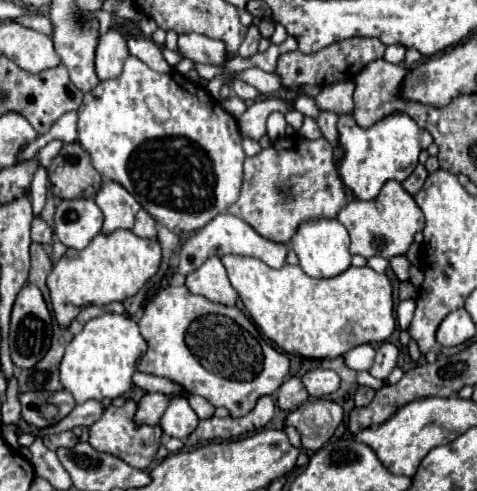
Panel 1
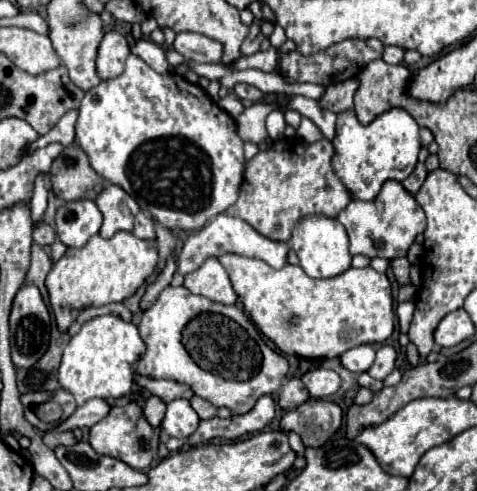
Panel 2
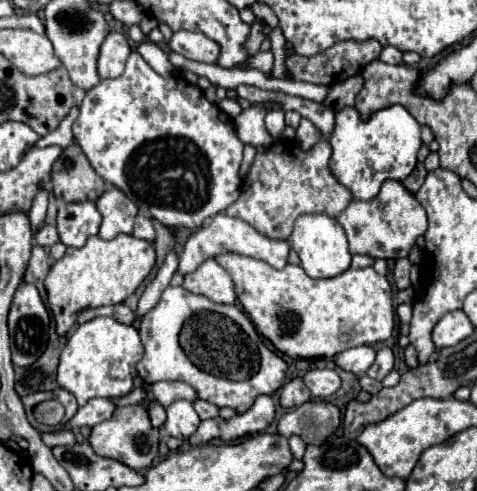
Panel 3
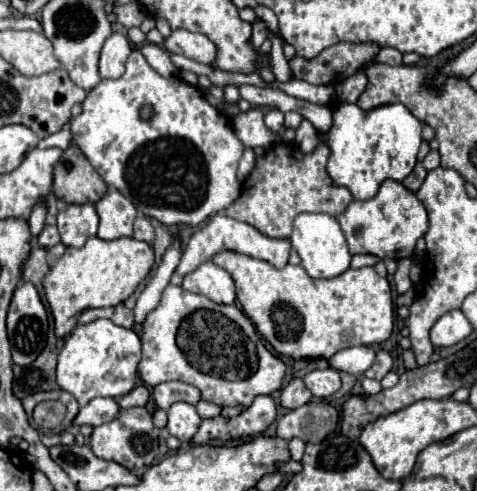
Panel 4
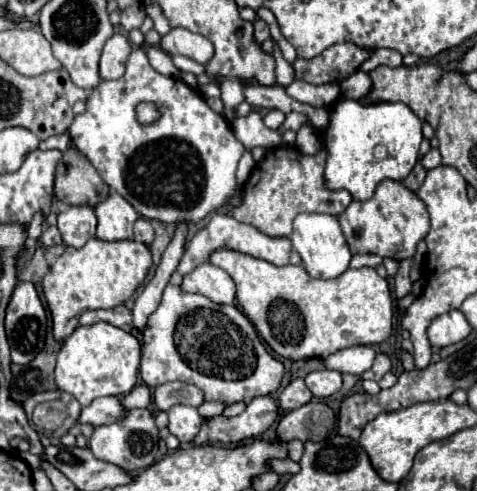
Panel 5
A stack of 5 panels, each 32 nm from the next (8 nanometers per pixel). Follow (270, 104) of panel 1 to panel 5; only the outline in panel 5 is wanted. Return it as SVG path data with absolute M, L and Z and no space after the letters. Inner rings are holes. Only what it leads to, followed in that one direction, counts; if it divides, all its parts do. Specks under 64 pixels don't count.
M252 110L248 116L236 116L232 120L232 130L234 136L248 148L264 146L264 148L274 148L278 146L278 132L272 132L270 128L264 126L262 114Z

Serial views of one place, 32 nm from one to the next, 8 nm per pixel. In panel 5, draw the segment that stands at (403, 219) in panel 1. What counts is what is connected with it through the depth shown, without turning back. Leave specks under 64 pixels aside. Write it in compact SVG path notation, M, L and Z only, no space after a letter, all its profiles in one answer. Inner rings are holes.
M382 180L376 194L366 202L352 200L350 206L338 216L338 222L352 254L378 254L394 260L412 258L418 240L422 240L430 228L424 202L396 180Z

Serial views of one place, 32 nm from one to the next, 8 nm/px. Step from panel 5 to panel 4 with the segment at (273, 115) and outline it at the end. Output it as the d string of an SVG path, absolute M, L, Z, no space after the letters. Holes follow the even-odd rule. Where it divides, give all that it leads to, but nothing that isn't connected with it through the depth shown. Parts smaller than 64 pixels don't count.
M274 108L274 110L270 110L270 112L266 114L264 122L266 122L266 126L268 126L270 132L278 134L278 132L284 130L284 112L280 112L280 110Z

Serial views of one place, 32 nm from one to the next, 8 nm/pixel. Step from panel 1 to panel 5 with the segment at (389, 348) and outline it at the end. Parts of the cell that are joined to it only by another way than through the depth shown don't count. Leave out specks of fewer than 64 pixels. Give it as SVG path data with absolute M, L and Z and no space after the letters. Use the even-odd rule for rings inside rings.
M378 354L378 356L376 356L376 360L374 360L374 364L372 364L372 368L370 368L370 370L366 370L366 372L362 374L362 378L380 380L386 372L390 372L390 368L392 368L390 358L388 358L386 354Z

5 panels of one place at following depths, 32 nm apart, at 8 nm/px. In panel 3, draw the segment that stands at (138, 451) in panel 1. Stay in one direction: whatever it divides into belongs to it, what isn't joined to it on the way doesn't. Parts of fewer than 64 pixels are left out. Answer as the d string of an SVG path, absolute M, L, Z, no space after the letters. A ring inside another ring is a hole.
M142 404L116 408L112 418L108 418L92 428L88 442L98 456L120 460L122 464L126 464L138 472L148 470L150 464L154 462L154 458L158 456L158 428L152 428Z

